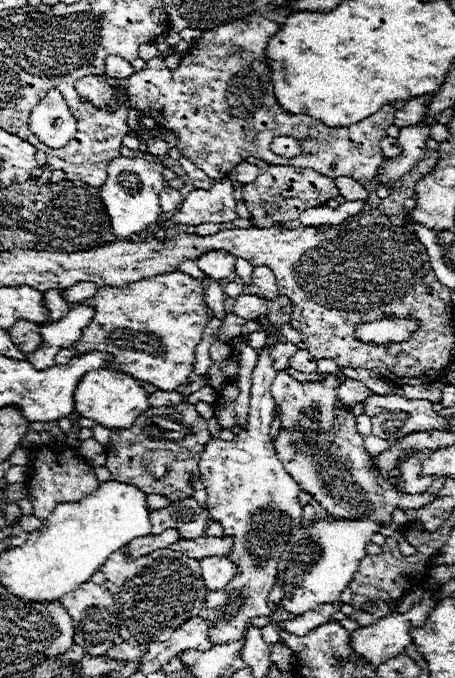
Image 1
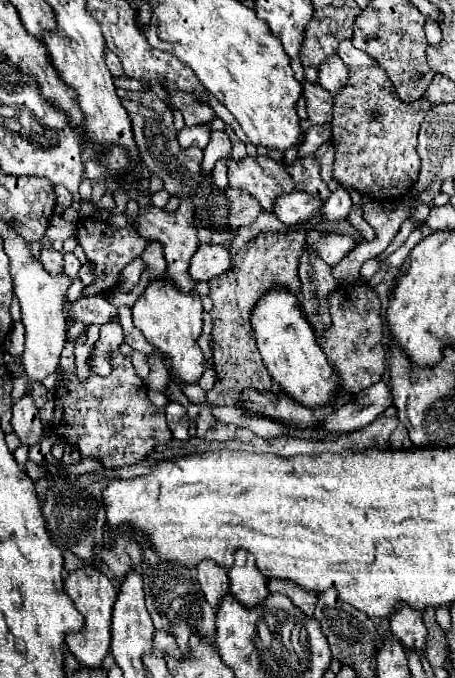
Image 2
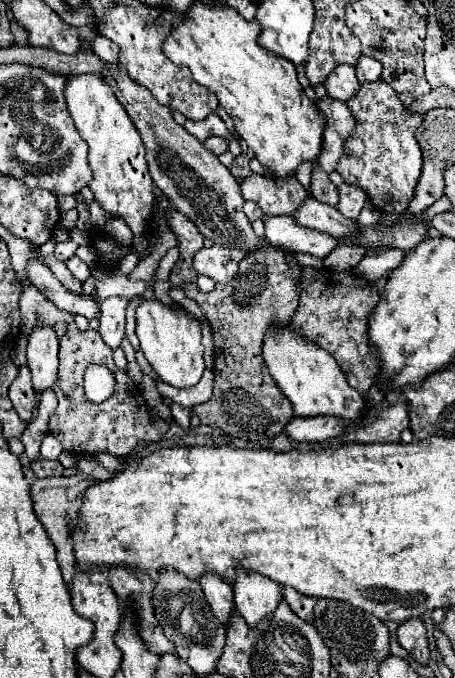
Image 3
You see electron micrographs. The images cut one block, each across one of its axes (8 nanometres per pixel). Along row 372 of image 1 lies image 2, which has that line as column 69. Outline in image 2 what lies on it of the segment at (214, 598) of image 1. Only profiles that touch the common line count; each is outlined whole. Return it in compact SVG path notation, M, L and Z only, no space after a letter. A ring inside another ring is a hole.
M72 252L64 254L64 274L70 278L78 278L78 270L80 270L80 260Z

